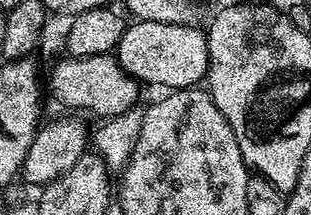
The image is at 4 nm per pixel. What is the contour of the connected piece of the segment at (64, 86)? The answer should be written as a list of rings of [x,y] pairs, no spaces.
[[[113,54],[99,56],[62,58],[51,70],[47,94],[53,105],[65,112],[91,112],[98,118],[123,115],[134,109],[138,103],[140,83],[130,77]]]

